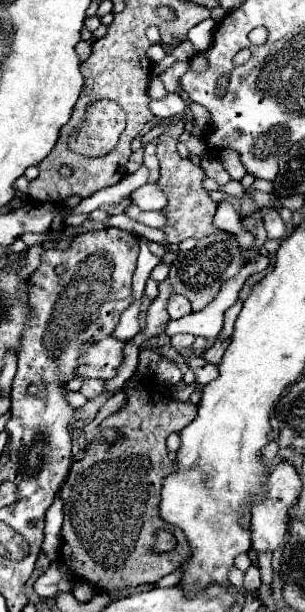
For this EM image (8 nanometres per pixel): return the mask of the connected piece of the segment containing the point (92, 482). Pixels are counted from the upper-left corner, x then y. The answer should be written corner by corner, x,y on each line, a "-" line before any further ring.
131,377
125,389
125,403
123,407
101,421
101,427
115,427
125,433
123,439
117,443
93,443
89,449
85,449
83,457
71,465
71,471
67,475
67,481
61,487
61,497
65,501
65,521
63,521
63,545
59,553
59,561
67,563
75,577
89,581
101,591
113,591
123,587
135,587
141,583
157,583
161,577
169,575
181,563
185,563
191,557
191,547
187,545
187,539
183,531
173,531
177,537
177,547
169,553
153,553
153,537
157,529
171,529
161,515
159,515
159,501
161,501
161,483
167,475
171,475
177,467
167,457
165,441
171,433
179,433
183,427
187,427
197,413
197,405
191,401
175,401
171,397
157,395
153,401
153,387
147,387
143,379

